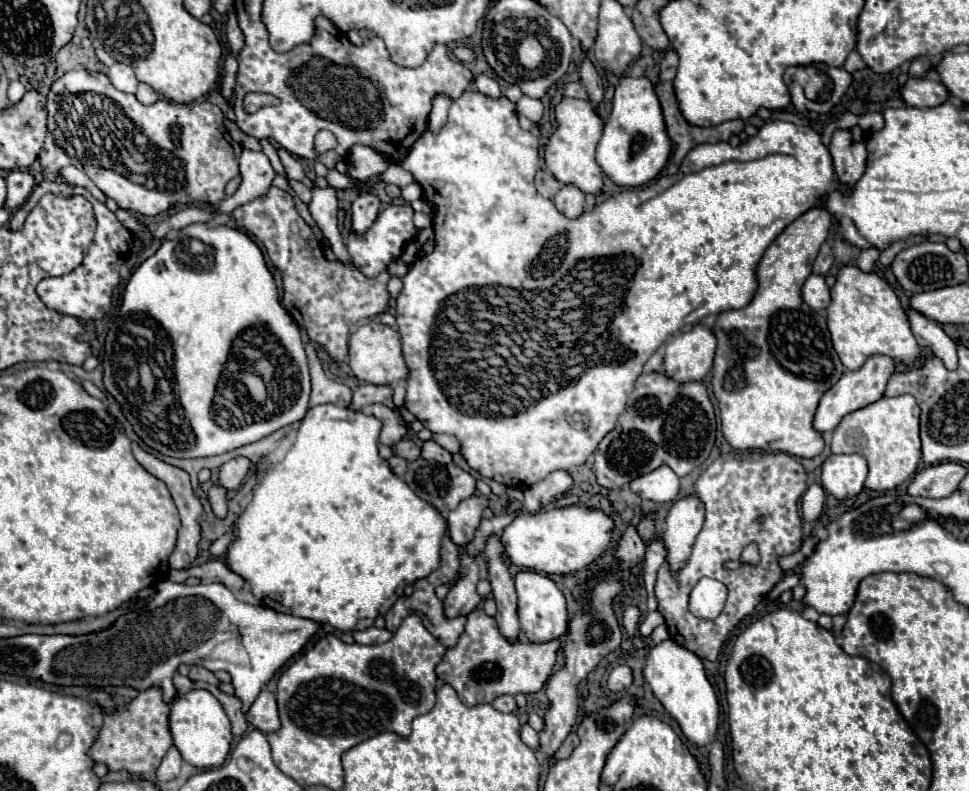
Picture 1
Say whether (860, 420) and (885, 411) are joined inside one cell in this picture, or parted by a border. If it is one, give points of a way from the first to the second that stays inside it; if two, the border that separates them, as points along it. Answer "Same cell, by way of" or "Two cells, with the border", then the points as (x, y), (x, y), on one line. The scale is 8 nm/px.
Same cell, by way of (872, 412)

